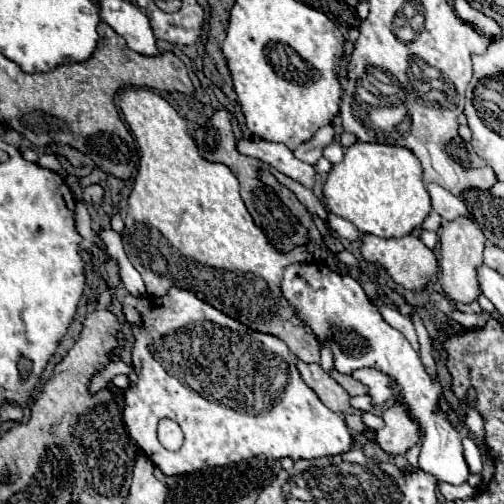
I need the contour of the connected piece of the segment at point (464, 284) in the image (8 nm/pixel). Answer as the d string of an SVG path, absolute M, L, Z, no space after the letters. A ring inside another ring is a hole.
M459 217L455 221L445 221L441 225L439 243L441 243L439 267L441 267L441 285L445 297L451 303L473 303L481 293L477 281L477 269L483 265L483 247L485 247L483 231L471 219Z

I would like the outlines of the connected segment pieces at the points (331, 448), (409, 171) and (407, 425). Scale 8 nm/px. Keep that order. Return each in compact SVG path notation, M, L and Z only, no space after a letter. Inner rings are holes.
M173 287L167 297L137 299L127 295L123 301L123 313L135 333L133 375L129 375L131 385L125 391L123 419L135 443L165 475L183 475L199 471L205 465L219 467L259 455L267 459L315 459L341 455L351 449L353 437L343 417L327 409L315 391L303 383L291 351L281 339L251 331L239 321L203 303L193 293L177 287ZM165 417L177 421L185 433L185 443L179 451L163 449L157 439L157 423Z
M357 141L345 149L343 161L333 165L323 185L323 193L329 209L351 221L361 233L383 239L405 237L421 227L431 211L429 193L421 181L421 173L421 163L411 149Z
M403 403L391 405L385 413L385 427L375 433L375 441L391 455L403 455L407 453L419 439L419 423L407 415L407 407Z

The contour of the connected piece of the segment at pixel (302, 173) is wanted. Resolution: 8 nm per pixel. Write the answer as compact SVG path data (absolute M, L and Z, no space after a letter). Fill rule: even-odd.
M239 139L237 147L241 153L273 165L277 171L289 175L291 179L303 183L309 189L315 185L315 167L299 161L293 155L293 151L287 149L283 143L273 143L273 141L263 141L263 139L261 141Z

